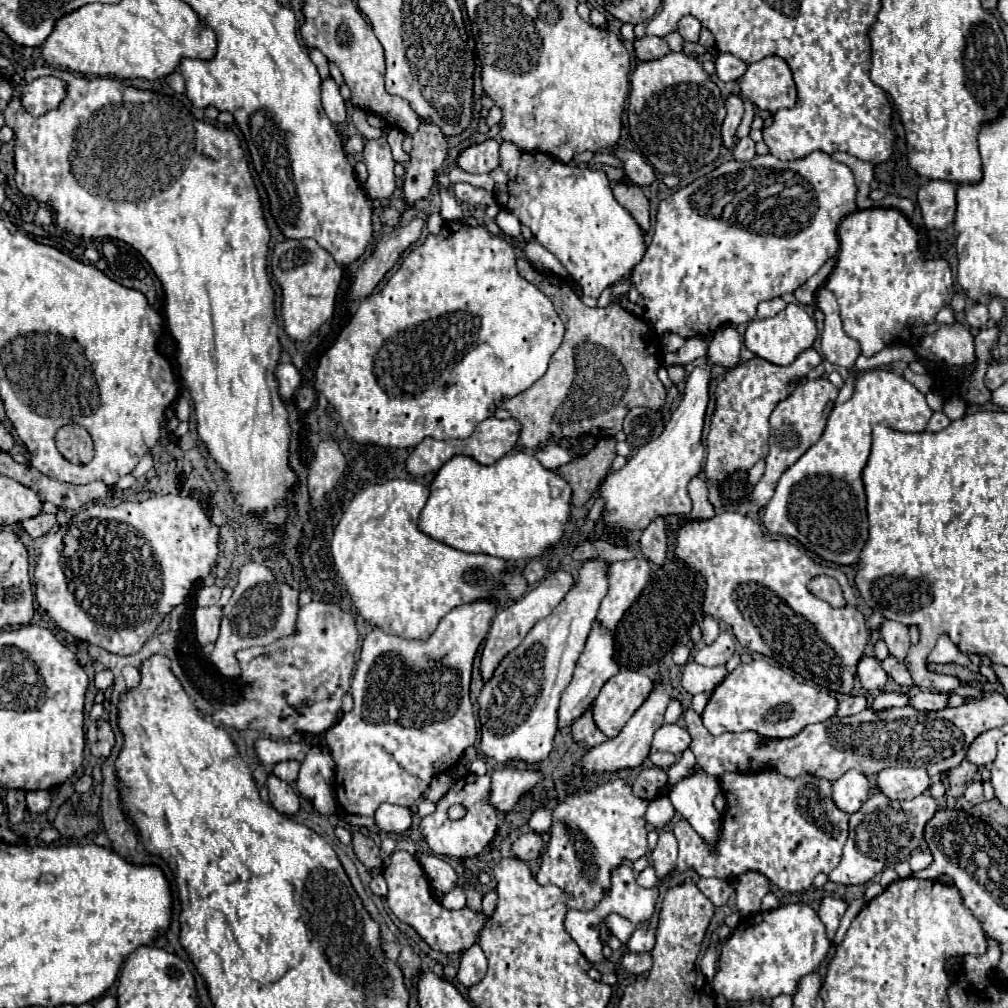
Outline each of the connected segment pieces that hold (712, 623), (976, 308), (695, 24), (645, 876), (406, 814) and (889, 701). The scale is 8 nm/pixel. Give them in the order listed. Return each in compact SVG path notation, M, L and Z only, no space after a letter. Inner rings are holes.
M704 617L702 623L702 635L704 635L704 643L712 643L718 637L718 621L714 617Z
M974 303L966 309L966 325L970 329L984 329L988 325L988 307Z
M686 15L680 23L678 23L678 33L690 41L690 43L698 43L698 37L700 37L700 21L692 15Z
M646 867L640 875L638 875L638 885L640 887L654 887L658 883L658 877L656 877L656 871L652 867Z
M382 803L374 813L374 821L386 833L402 833L412 823L412 811L400 805Z
M882 693L874 699L874 709L888 709L888 707L906 707L910 703L910 695L898 695L898 693Z

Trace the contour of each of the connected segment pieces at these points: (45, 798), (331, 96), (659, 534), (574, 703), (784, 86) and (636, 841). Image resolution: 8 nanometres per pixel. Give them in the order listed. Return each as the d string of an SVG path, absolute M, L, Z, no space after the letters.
M28 791L26 807L30 813L46 813L52 803L52 795L48 791Z
M328 77L322 81L322 105L324 105L324 111L326 115L330 117L332 123L342 123L346 119L346 105L344 105L344 99L340 95L340 89L338 89L338 83Z
M656 517L644 531L640 537L640 551L642 555L656 563L662 565L664 557L666 557L666 528L664 517Z
M594 623L592 625L592 631L588 635L588 641L586 641L586 647L576 663L576 671L574 671L574 677L568 685L568 689L564 689L562 693L562 699L560 699L560 707L558 707L558 729L564 729L568 725L572 725L576 719L580 719L594 703L594 699L598 697L602 685L614 677L618 673L618 665L614 661L614 639L612 639L612 633L606 631L600 623Z
M764 57L752 63L740 79L740 91L752 99L758 109L776 113L778 109L796 105L796 87L792 71L782 57Z
M622 779L608 781L604 785L596 785L594 789L578 789L568 793L552 811L552 835L550 843L542 855L542 863L538 869L538 883L540 885L556 885L564 891L570 891L574 897L568 901L569 909L592 910L602 897L604 889L610 887L610 871L620 865L624 859L640 859L648 853L646 845L646 813L648 801L634 797L630 785Z

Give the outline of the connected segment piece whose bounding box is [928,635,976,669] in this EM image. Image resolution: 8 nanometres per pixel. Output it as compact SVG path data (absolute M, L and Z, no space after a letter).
M940 637L938 639L938 643L936 643L936 647L932 649L932 653L930 653L930 657L928 657L928 663L950 663L950 661L958 661L958 663L962 663L962 665L968 665L970 669L976 669L976 667L972 667L974 663L970 661L970 657L966 655L964 657L964 653L962 651L958 651L956 649L956 645L948 639L948 637Z

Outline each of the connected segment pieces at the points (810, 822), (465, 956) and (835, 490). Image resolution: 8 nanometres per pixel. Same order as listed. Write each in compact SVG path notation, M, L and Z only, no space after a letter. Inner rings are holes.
M726 773L720 777L720 785L728 809L724 813L722 837L716 845L718 855L708 853L708 843L700 841L698 833L686 821L678 821L672 831L680 849L678 871L686 871L688 867L700 877L728 880L748 870L760 871L778 889L802 893L812 887L818 873L830 873L840 863L850 815L836 809L830 797L830 781L812 775L788 779L780 773Z
M476 943L462 953L456 977L464 987L472 987L484 979L486 969L488 969L488 959L486 959L482 947Z
M870 369L860 373L854 381L854 395L846 403L836 405L832 409L822 437L792 467L788 467L782 473L774 497L764 507L764 527L770 533L794 537L808 551L818 553L826 561L838 565L854 565L858 561L860 549L864 547L864 541L868 539L868 515L866 515L866 495L862 485L862 469L870 453L872 427L876 423L888 423L892 429L918 433L926 429L930 417L932 409L928 407L926 397L902 375L896 375L888 369Z

